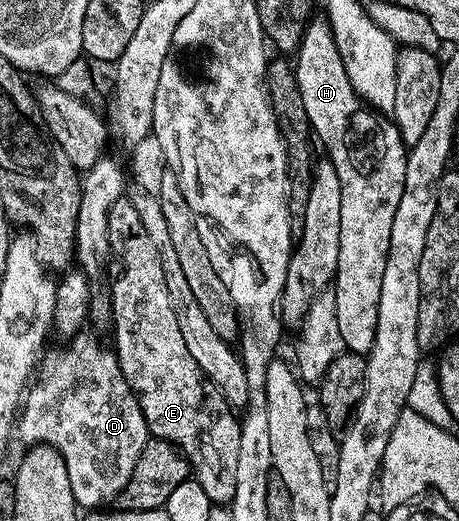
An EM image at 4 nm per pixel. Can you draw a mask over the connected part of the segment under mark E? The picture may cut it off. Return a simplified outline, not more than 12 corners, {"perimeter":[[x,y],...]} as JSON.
{"perimeter":[[129,197],[108,209],[122,272],[112,347],[151,436],[211,504],[236,493],[240,419],[180,337]]}

